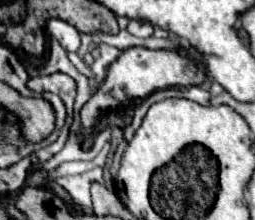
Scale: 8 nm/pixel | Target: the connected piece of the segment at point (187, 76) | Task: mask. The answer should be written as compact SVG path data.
M129 48L119 54L119 58L107 66L107 76L101 88L91 96L91 100L81 108L81 128L83 132L93 128L101 115L127 106L133 98L147 98L149 94L173 88L173 86L199 86L205 80L205 72L197 66L195 58L185 58L177 50L149 50L149 48Z

